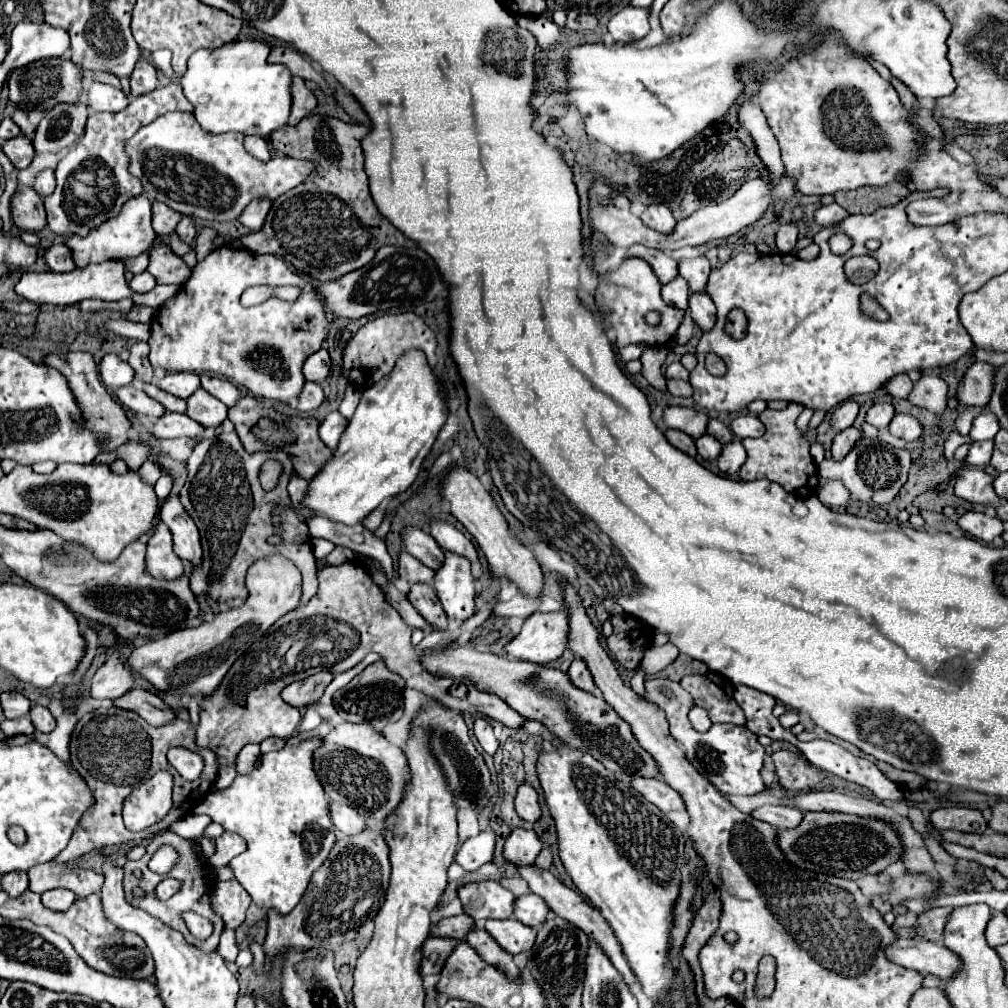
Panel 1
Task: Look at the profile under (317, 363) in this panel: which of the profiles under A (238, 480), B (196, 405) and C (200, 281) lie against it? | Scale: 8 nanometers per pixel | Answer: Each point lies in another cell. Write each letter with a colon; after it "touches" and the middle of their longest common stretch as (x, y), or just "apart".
A: apart
B: apart
C: touches (306, 359)

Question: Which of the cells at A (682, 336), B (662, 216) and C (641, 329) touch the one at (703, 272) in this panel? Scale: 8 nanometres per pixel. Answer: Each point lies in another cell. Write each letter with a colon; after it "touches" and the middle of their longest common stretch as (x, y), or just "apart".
A: apart
B: apart
C: apart

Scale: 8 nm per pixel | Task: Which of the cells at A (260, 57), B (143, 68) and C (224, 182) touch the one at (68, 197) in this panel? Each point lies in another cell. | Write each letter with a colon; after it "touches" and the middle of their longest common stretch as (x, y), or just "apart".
A: touches (184, 95)
B: touches (144, 93)
C: touches (135, 134)

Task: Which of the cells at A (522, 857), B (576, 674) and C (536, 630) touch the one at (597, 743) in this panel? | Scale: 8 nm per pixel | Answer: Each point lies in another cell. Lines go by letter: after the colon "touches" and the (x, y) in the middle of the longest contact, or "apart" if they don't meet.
A: apart
B: touches (580, 687)
C: touches (527, 661)

